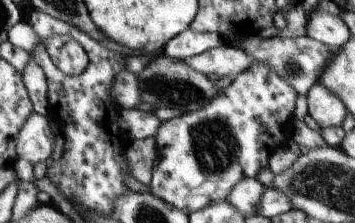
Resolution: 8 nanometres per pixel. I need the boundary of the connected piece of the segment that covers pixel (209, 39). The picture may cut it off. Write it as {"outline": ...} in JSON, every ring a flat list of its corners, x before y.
{"outline":[[188,28,165,45,162,55,173,60,185,61,225,44,225,39,218,34,195,32]]}

